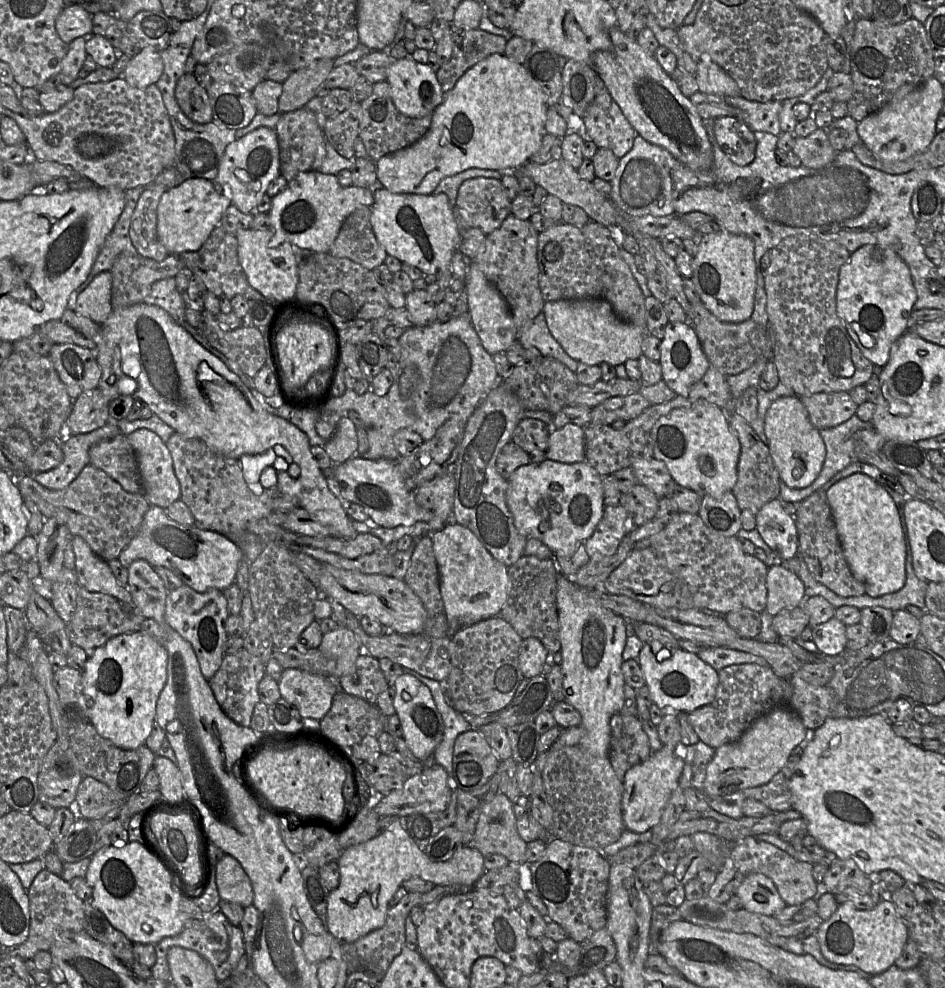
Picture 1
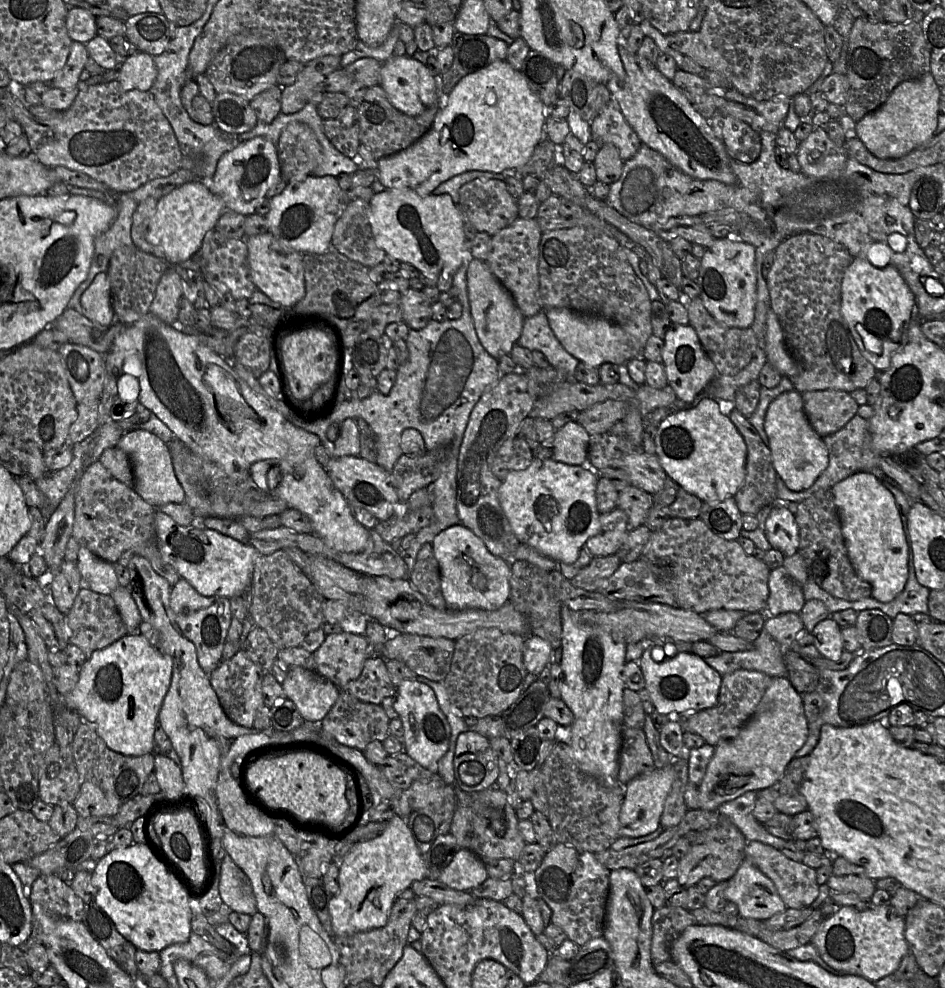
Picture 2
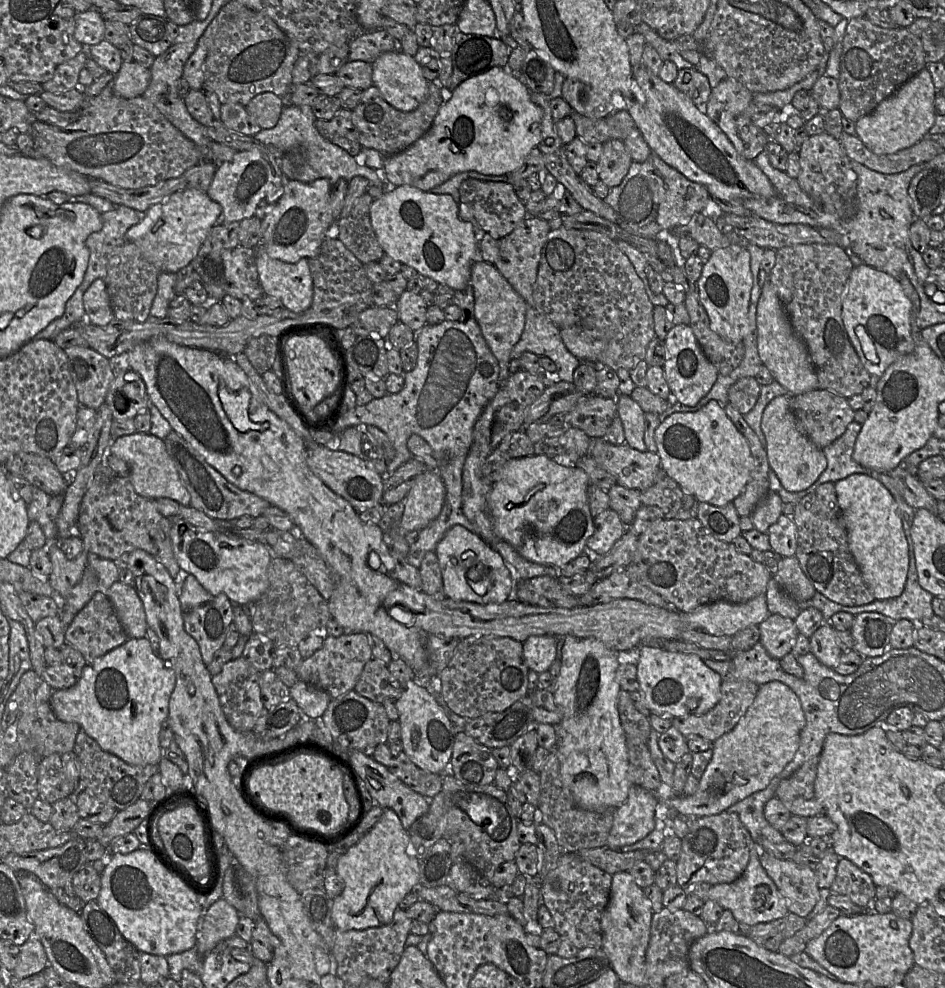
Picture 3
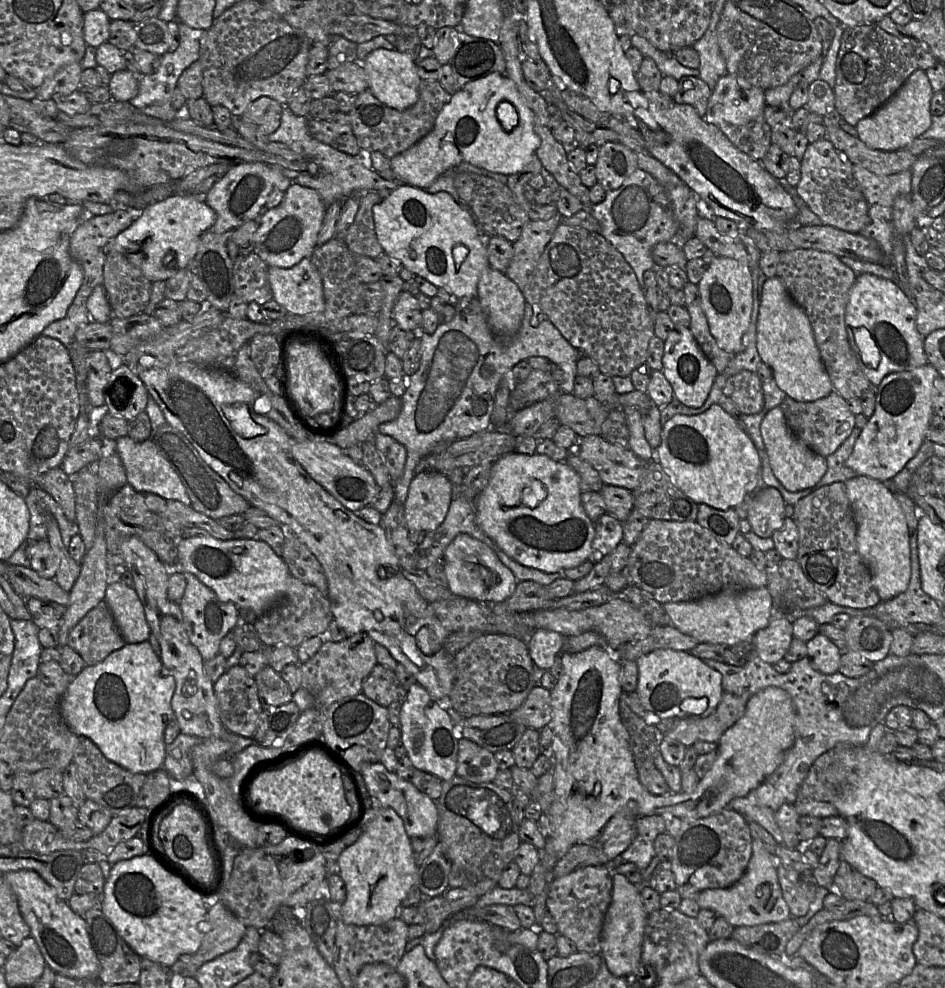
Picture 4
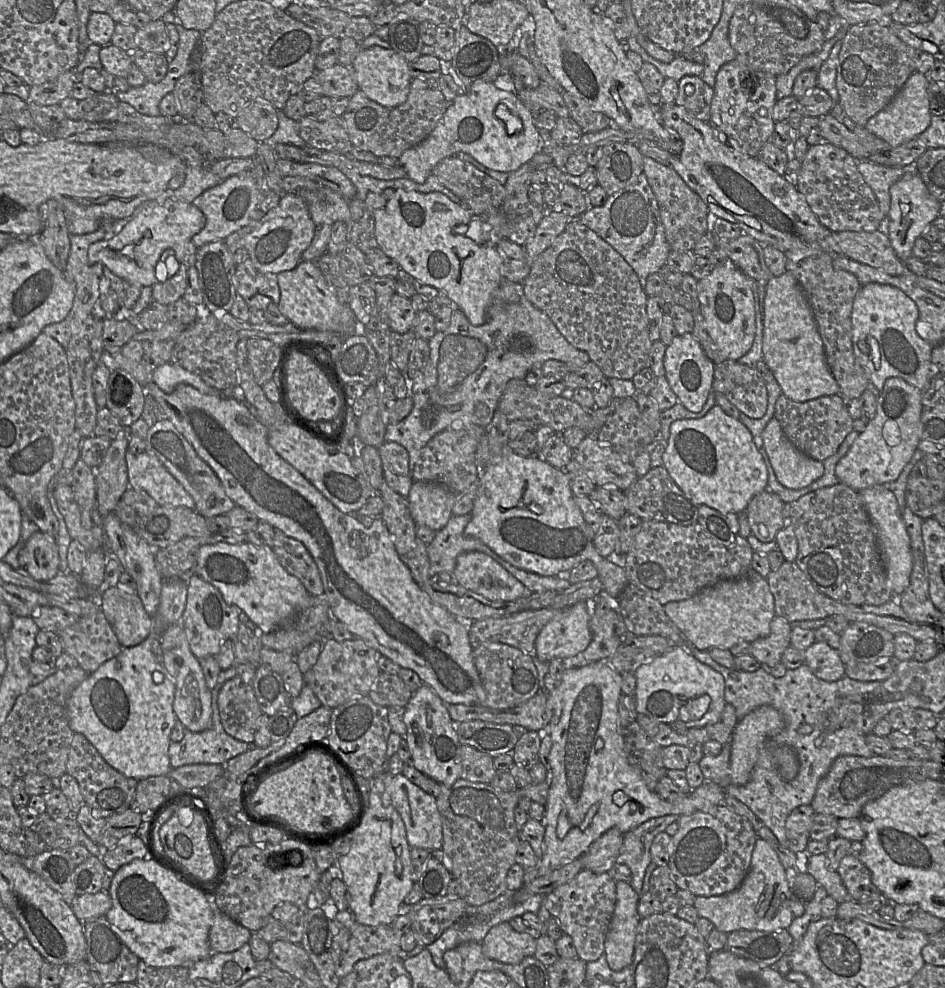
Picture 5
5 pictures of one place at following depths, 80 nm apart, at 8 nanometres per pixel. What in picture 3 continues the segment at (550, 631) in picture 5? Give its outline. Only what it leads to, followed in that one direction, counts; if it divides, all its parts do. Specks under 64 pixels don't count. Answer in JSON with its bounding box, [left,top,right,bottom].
[523,636,557,673]

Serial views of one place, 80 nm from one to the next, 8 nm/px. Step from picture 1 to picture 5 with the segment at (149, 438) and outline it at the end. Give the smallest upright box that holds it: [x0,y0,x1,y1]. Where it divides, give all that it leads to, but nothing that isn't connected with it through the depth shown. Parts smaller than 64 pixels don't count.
[125,450,195,509]

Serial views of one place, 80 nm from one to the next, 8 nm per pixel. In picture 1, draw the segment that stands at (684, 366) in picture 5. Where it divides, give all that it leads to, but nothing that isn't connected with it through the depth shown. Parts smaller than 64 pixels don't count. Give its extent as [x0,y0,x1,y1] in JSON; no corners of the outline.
[660,322,711,397]

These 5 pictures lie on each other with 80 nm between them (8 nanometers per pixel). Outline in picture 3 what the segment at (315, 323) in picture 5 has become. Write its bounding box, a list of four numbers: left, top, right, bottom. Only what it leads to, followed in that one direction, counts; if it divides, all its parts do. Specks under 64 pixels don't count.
[256,247,313,312]

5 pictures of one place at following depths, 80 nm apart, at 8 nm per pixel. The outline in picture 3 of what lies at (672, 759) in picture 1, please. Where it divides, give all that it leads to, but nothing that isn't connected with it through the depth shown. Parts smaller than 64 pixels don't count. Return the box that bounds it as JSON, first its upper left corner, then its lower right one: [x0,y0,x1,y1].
[607,785,659,850]

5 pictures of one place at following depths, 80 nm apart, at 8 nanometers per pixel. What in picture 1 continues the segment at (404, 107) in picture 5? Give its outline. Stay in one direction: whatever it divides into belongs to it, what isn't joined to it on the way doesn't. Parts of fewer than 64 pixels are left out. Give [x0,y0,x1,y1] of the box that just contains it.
[359,82,432,162]

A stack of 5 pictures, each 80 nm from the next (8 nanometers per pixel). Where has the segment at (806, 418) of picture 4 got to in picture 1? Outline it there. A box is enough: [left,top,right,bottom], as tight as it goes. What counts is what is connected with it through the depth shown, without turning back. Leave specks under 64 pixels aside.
[800,391,859,430]

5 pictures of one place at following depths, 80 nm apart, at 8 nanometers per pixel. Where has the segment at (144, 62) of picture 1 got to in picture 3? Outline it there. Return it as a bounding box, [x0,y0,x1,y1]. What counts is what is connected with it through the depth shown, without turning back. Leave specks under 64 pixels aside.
[113,61,150,98]

